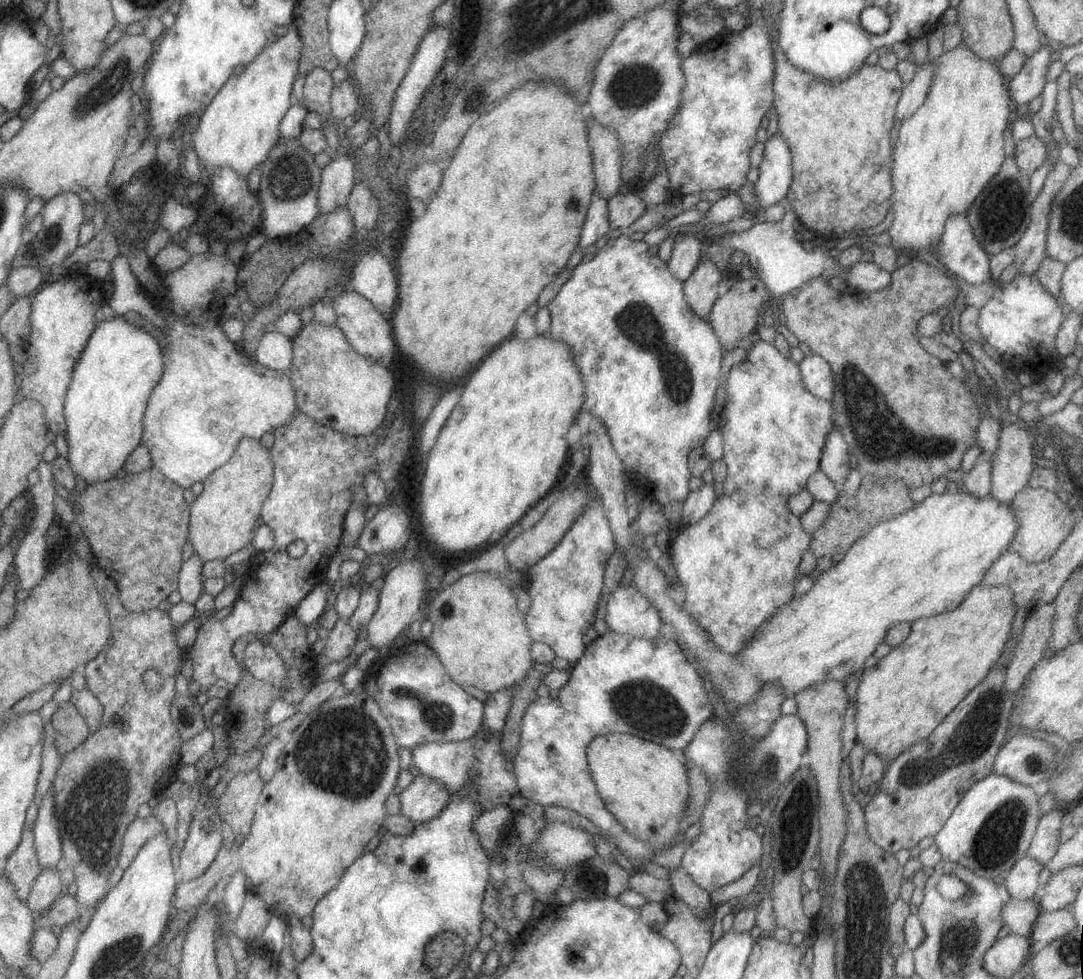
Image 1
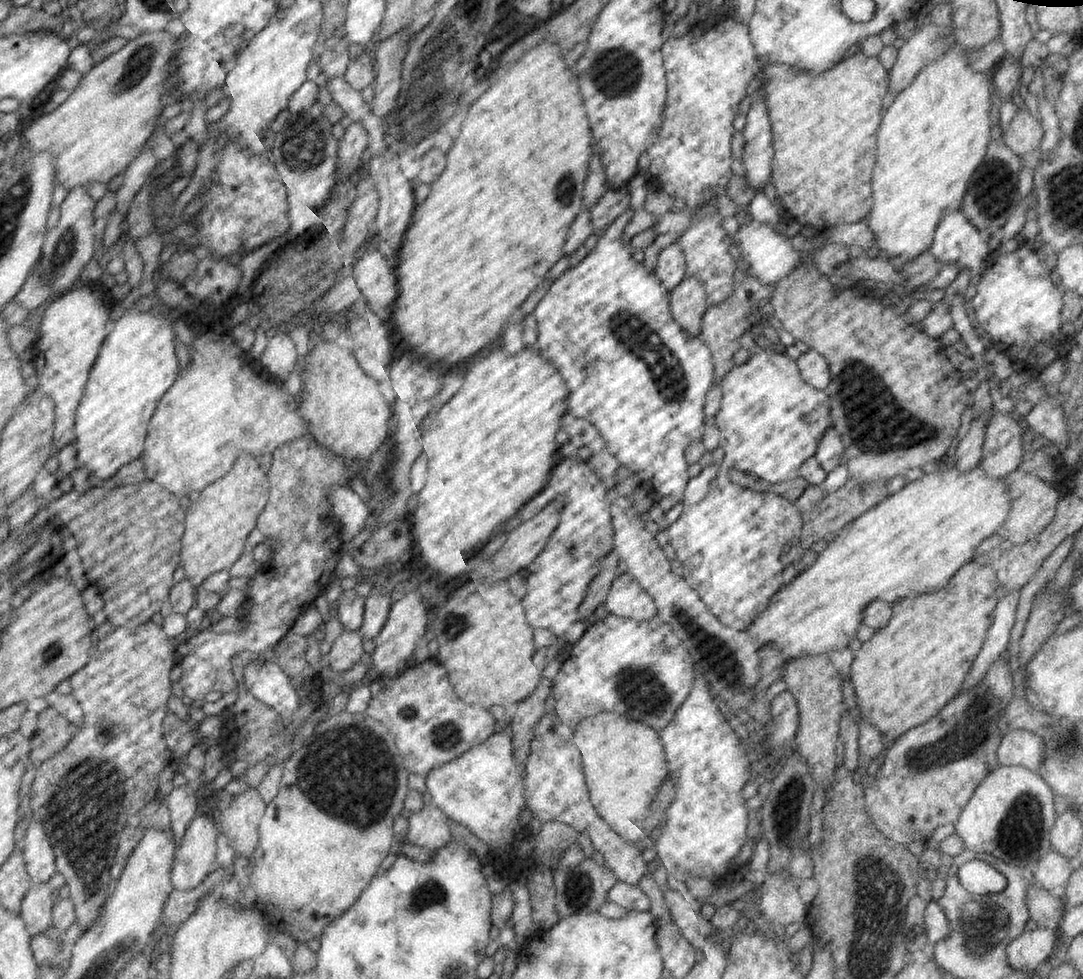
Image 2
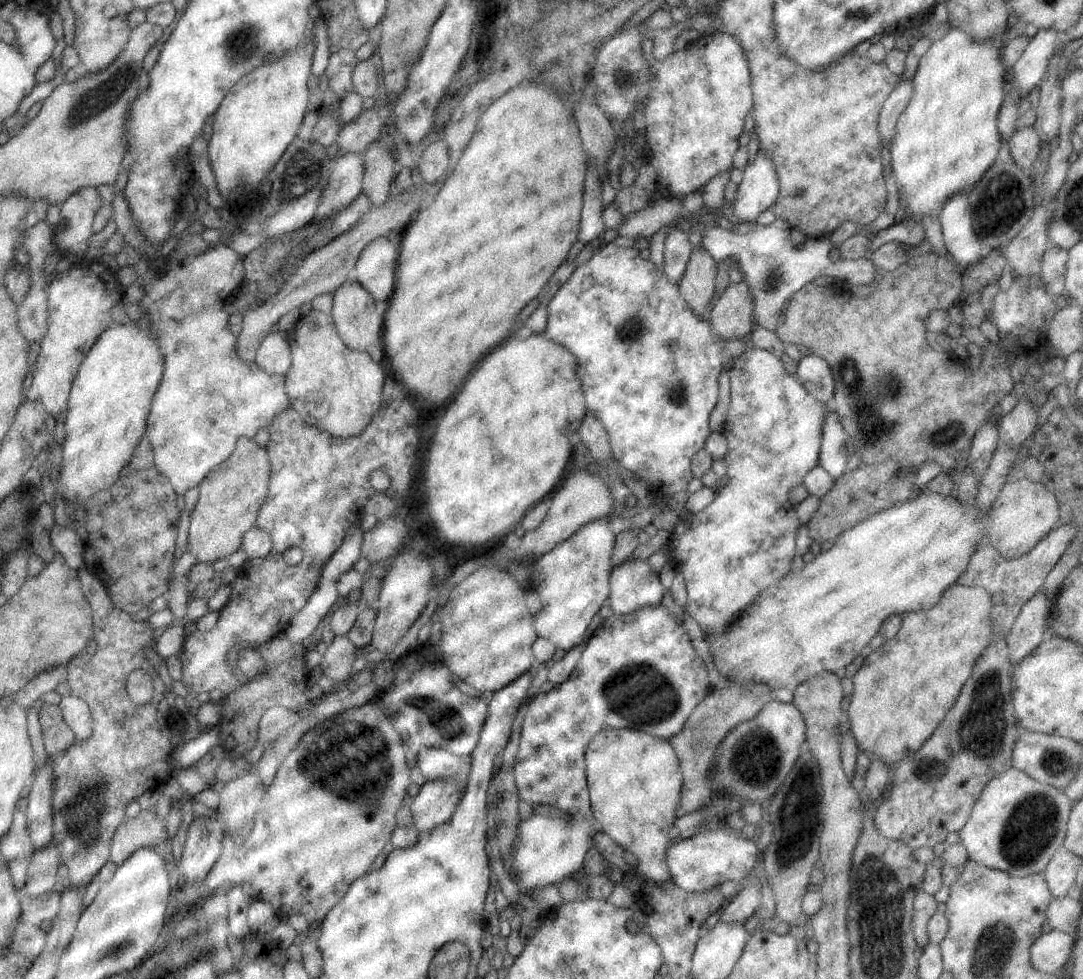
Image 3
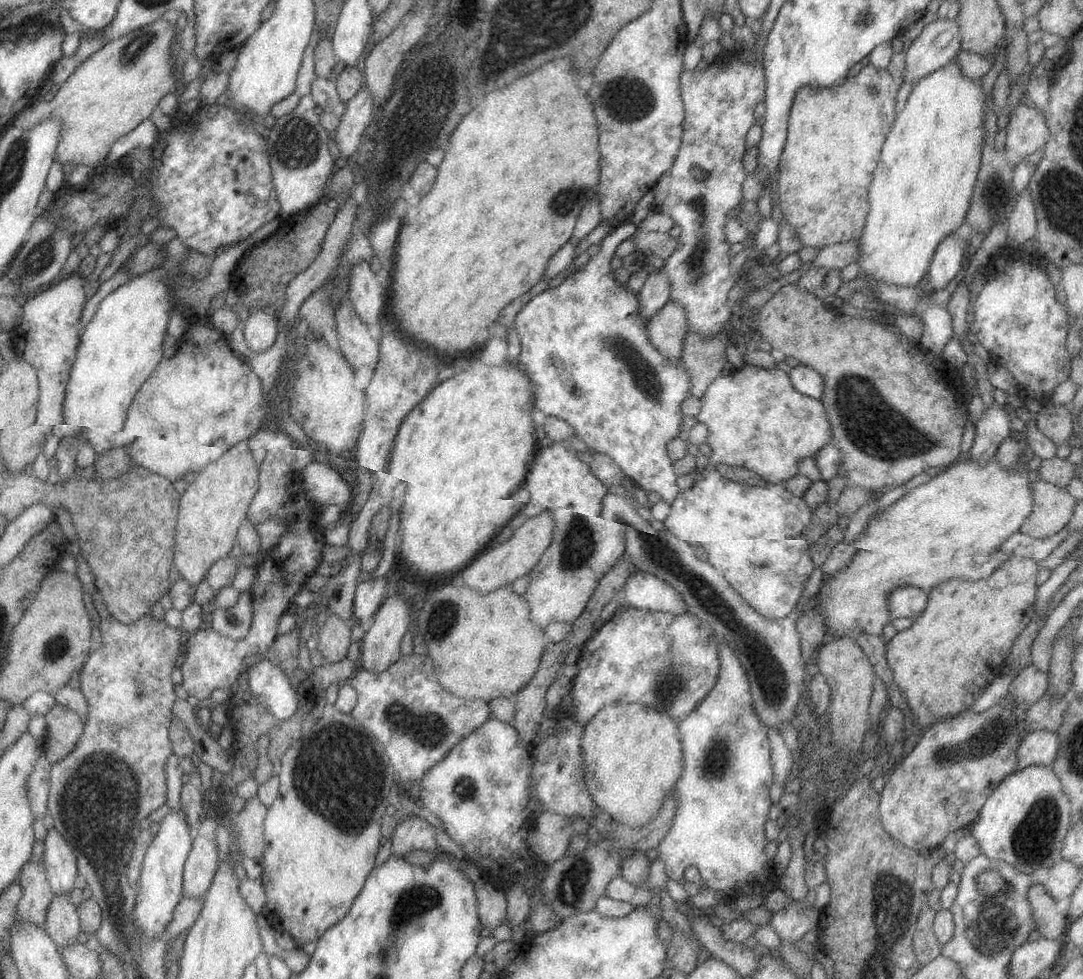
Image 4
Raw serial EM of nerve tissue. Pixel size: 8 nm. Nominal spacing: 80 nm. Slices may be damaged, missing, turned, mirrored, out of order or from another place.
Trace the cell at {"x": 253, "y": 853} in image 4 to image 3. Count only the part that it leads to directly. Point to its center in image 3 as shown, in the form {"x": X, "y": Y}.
{"x": 239, "y": 802}

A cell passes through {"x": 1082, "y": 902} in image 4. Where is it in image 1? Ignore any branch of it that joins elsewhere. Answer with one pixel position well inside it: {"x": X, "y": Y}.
{"x": 1062, "y": 889}

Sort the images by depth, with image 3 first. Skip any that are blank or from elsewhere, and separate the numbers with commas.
3, 1, 2, 4

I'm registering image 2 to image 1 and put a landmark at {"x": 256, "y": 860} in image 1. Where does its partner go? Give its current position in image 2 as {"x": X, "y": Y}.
{"x": 262, "y": 875}

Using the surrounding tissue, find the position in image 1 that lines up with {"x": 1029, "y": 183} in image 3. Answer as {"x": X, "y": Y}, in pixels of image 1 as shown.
{"x": 1032, "y": 192}

